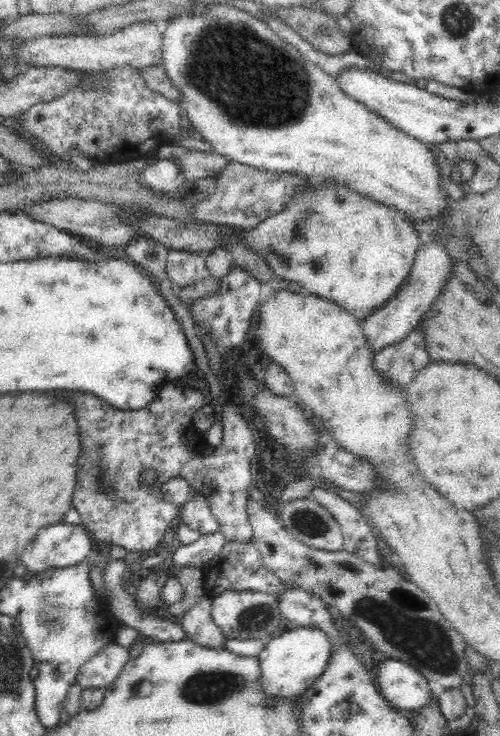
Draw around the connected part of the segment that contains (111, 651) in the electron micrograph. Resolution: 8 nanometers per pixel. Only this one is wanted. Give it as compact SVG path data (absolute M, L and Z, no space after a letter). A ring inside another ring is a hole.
M116 642L103 647L79 670L76 682L82 690L106 689L129 662L129 650Z

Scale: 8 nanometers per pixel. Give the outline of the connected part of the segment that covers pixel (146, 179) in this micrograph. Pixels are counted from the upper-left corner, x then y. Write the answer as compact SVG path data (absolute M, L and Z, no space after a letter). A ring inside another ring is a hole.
M157 160L156 164L148 166L142 172L142 183L161 194L179 194L179 189L185 184L186 175L173 160Z

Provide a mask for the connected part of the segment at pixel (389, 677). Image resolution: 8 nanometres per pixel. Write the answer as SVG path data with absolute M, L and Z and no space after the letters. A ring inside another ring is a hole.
M393 659L379 662L375 681L380 695L397 711L418 712L433 700L428 680L406 662Z

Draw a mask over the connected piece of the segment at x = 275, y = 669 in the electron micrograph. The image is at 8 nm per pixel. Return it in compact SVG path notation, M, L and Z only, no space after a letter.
M295 626L272 638L258 655L264 693L270 695L270 699L298 699L328 670L333 648L334 643L330 643L328 634L316 626Z

